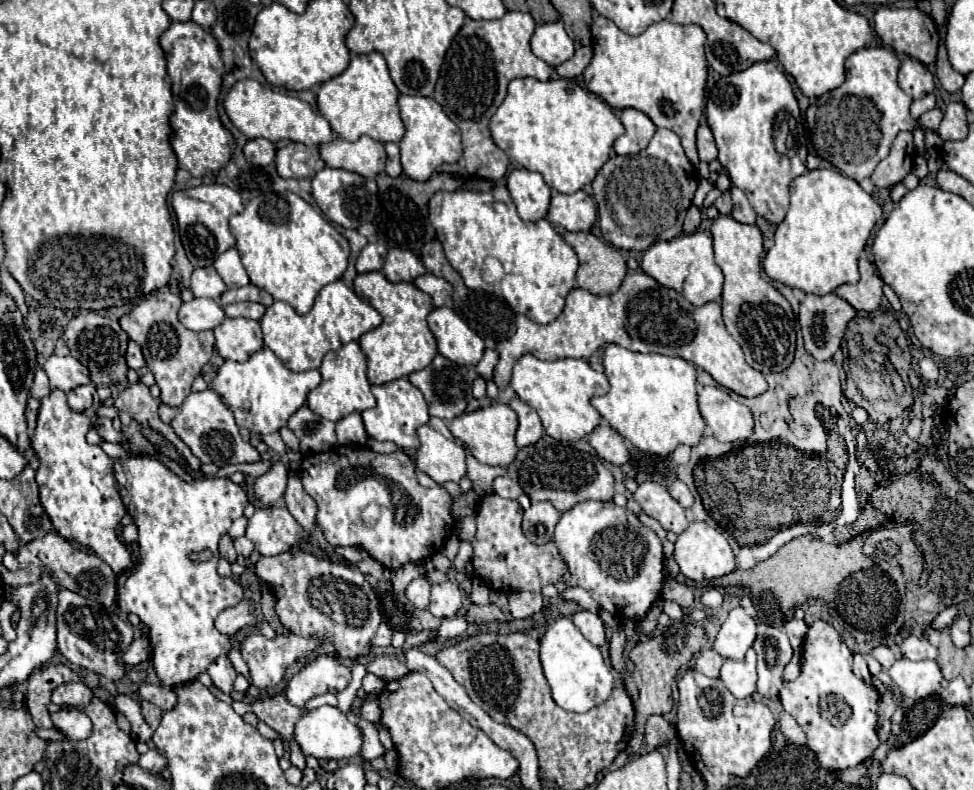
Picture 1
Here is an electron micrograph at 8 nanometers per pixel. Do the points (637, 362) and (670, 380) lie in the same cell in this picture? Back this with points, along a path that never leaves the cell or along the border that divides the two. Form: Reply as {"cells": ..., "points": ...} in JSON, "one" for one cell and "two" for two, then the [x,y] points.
{"cells":"one","points":[[650,368]]}

